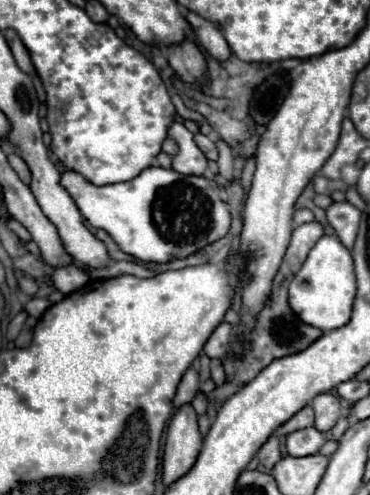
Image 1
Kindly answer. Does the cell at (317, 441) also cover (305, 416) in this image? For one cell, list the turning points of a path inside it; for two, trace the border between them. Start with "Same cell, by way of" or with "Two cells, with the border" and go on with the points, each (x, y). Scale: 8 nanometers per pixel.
Two cells, with the border (283, 438), (285, 436), (288, 436), (290, 433), (293, 433), (295, 430), (315, 426)

